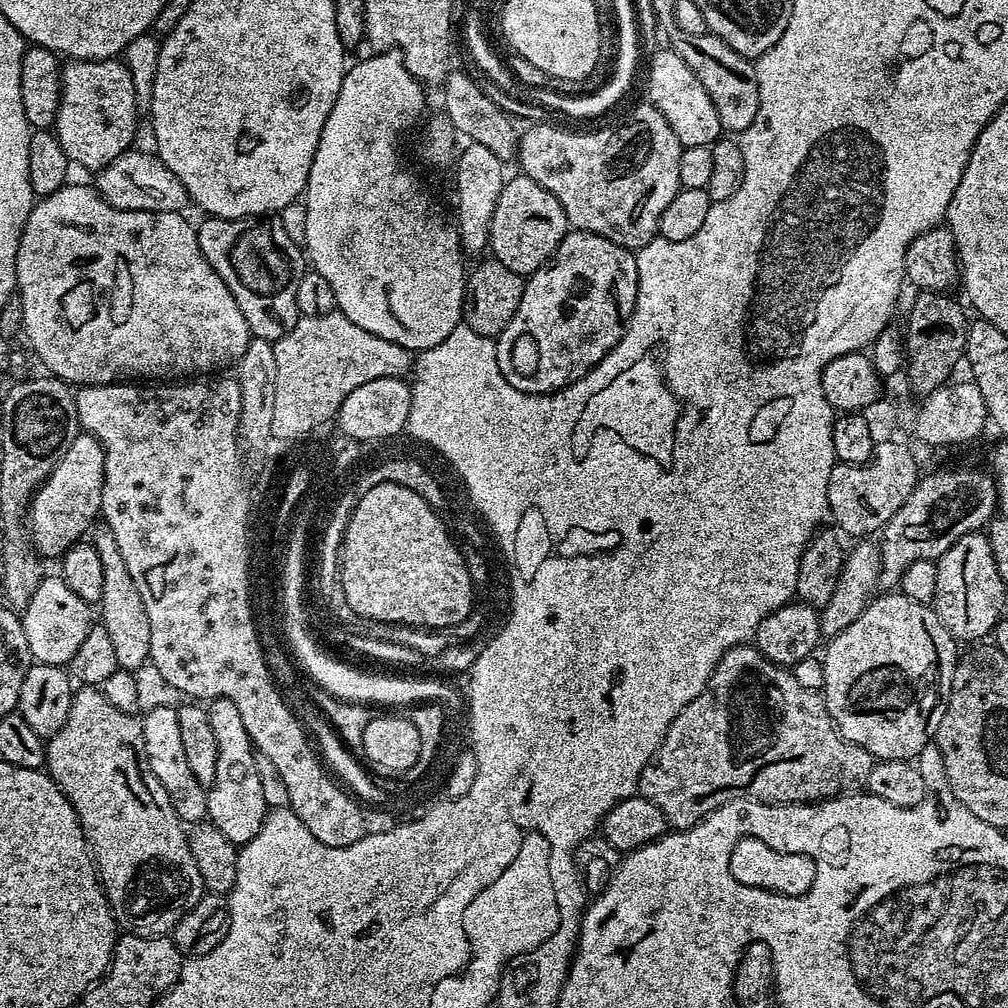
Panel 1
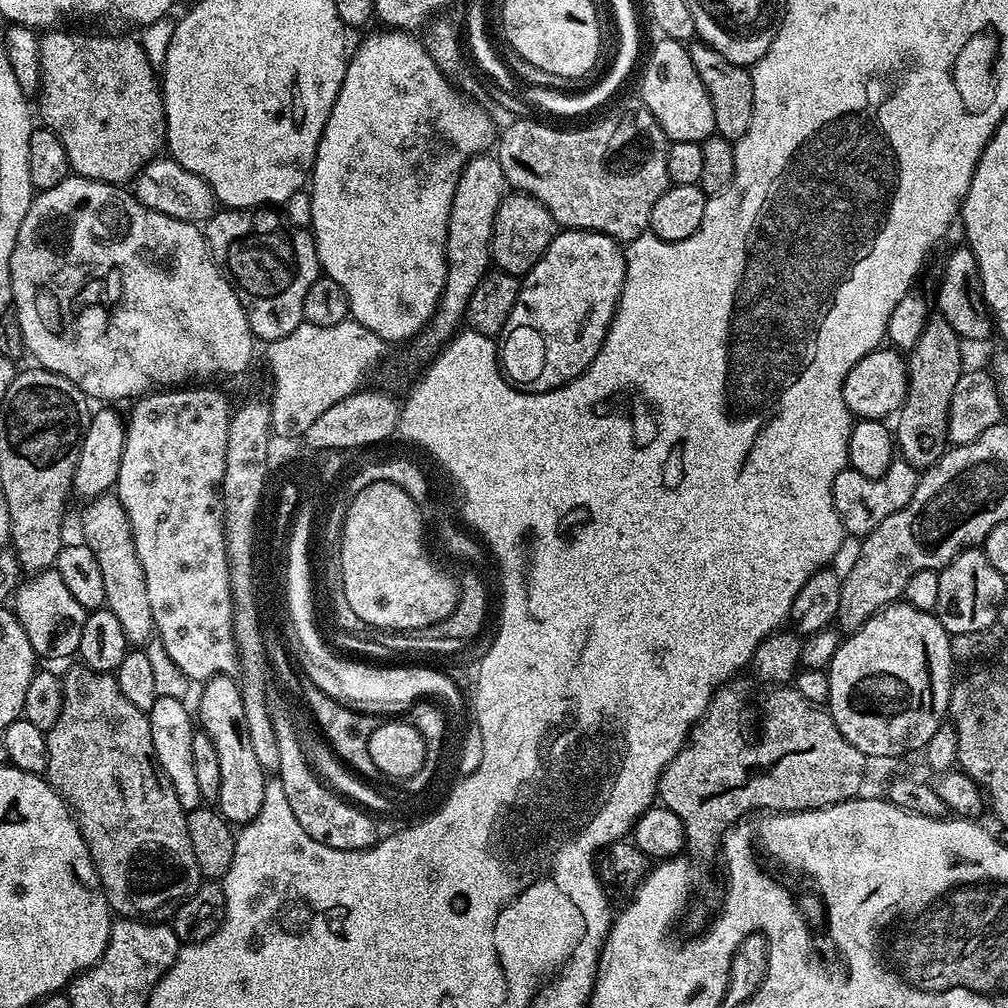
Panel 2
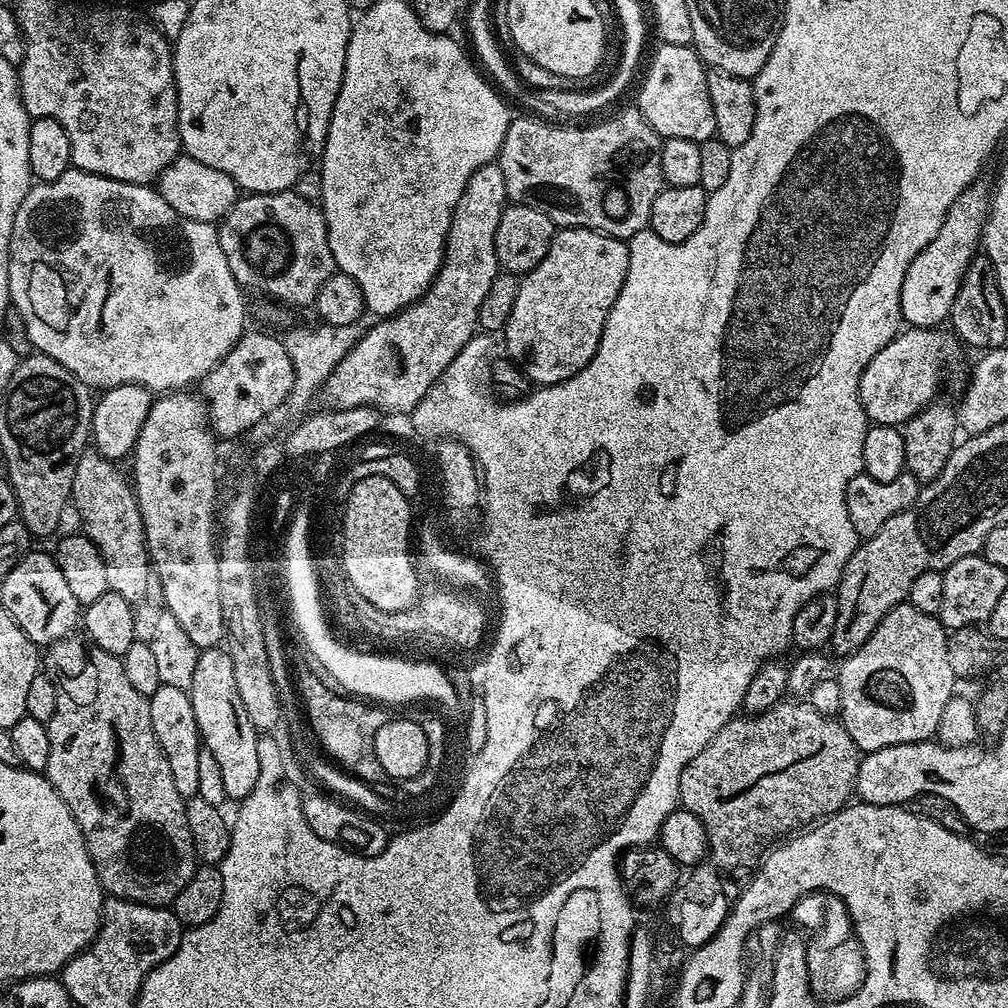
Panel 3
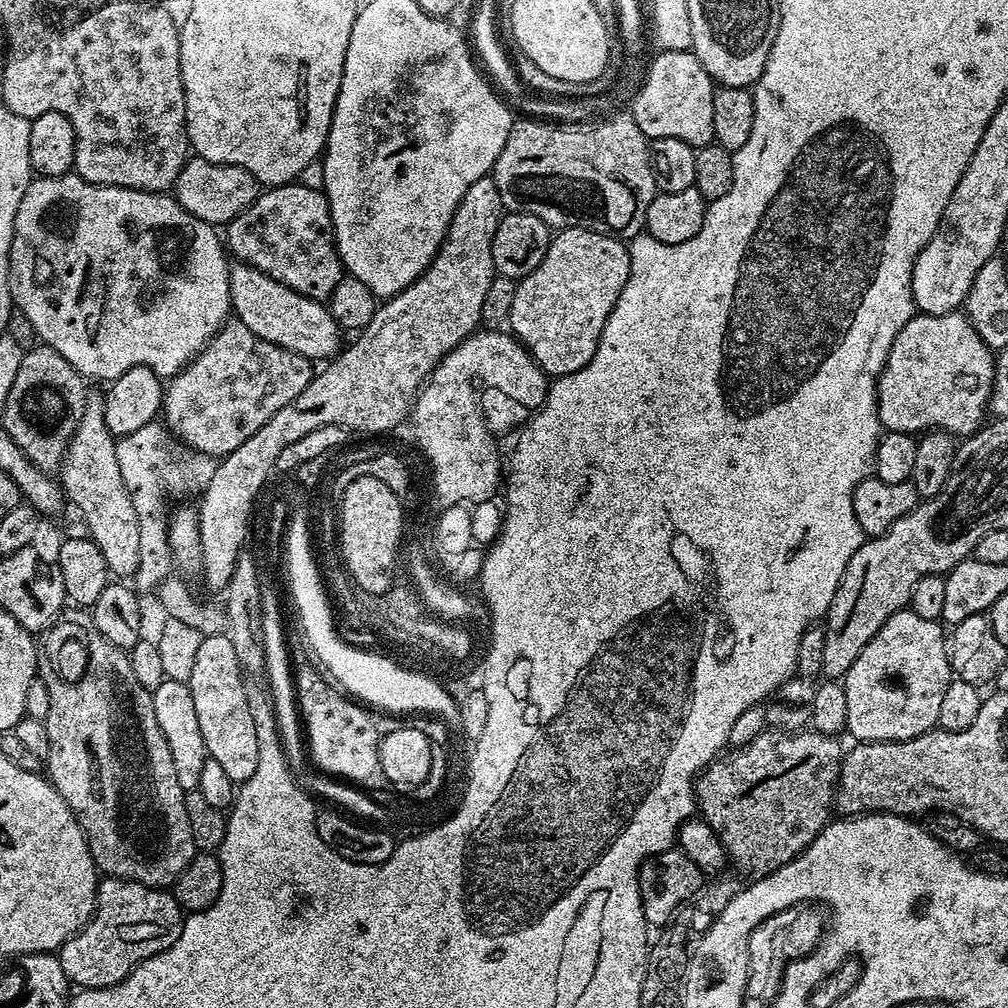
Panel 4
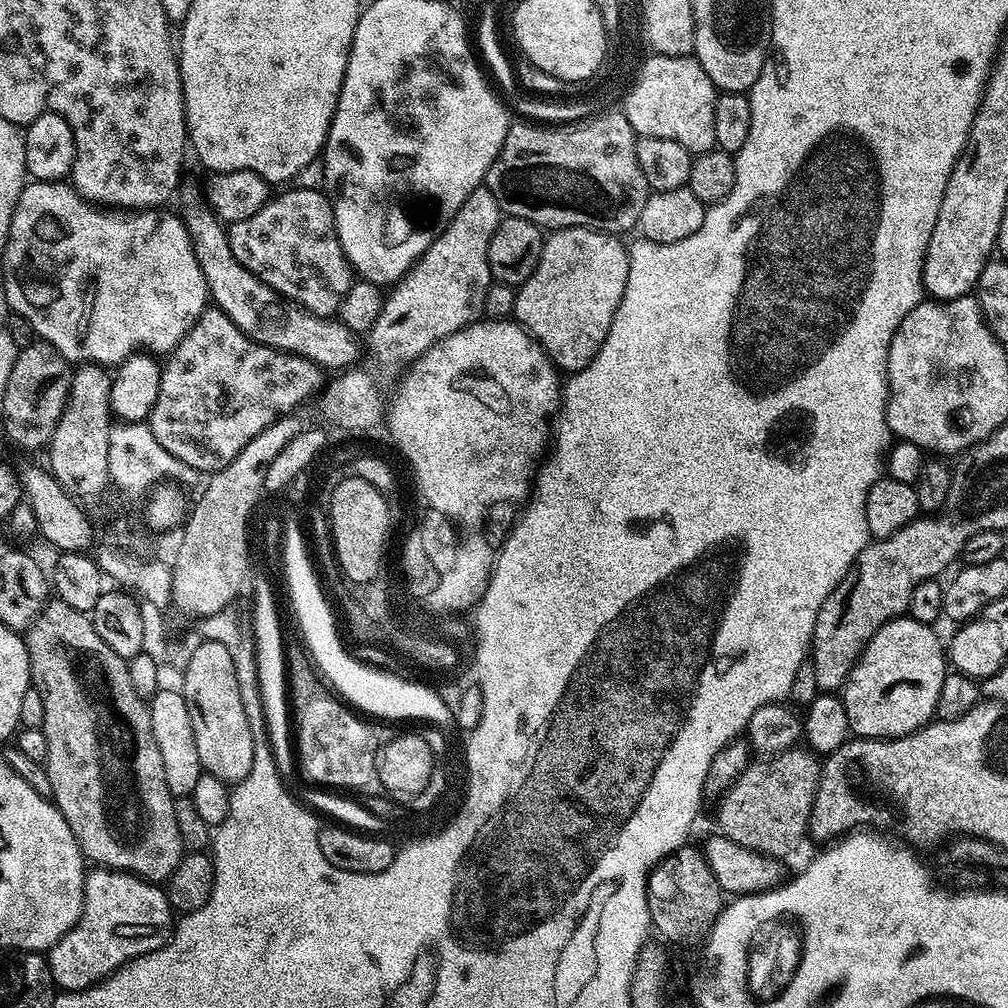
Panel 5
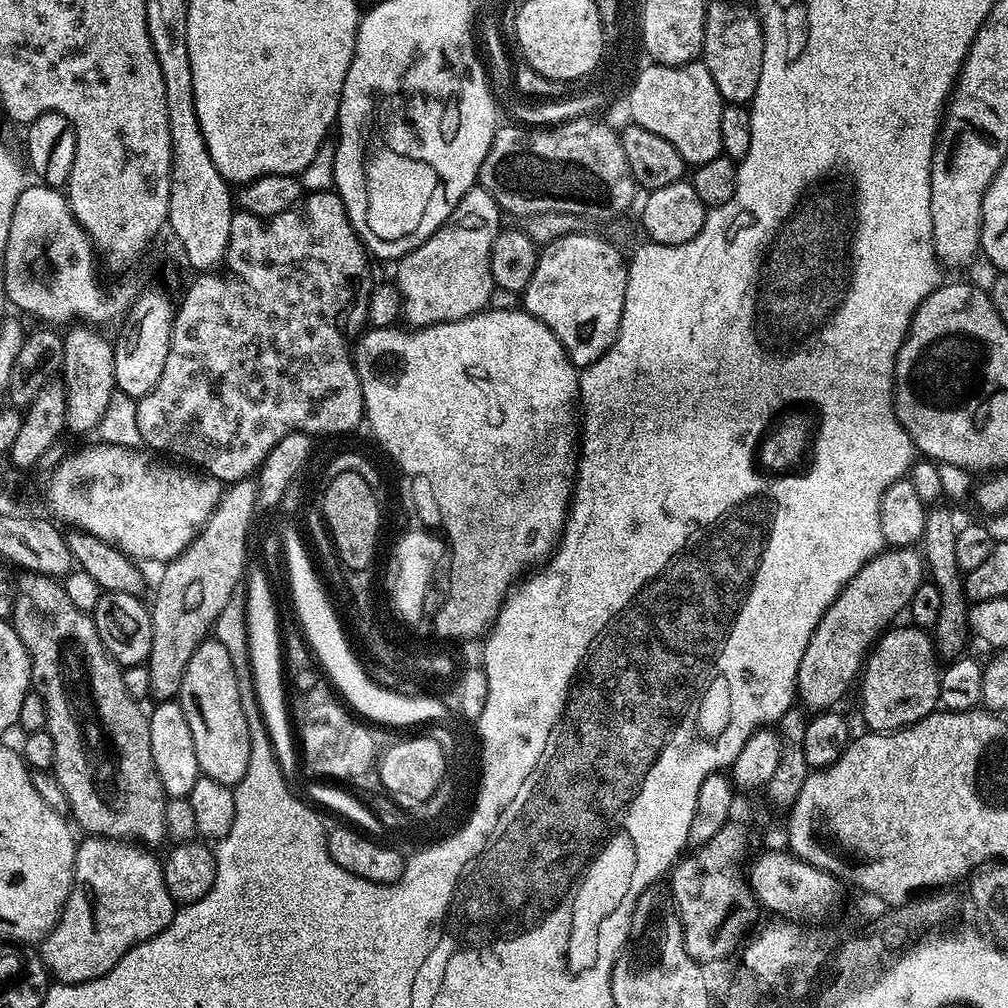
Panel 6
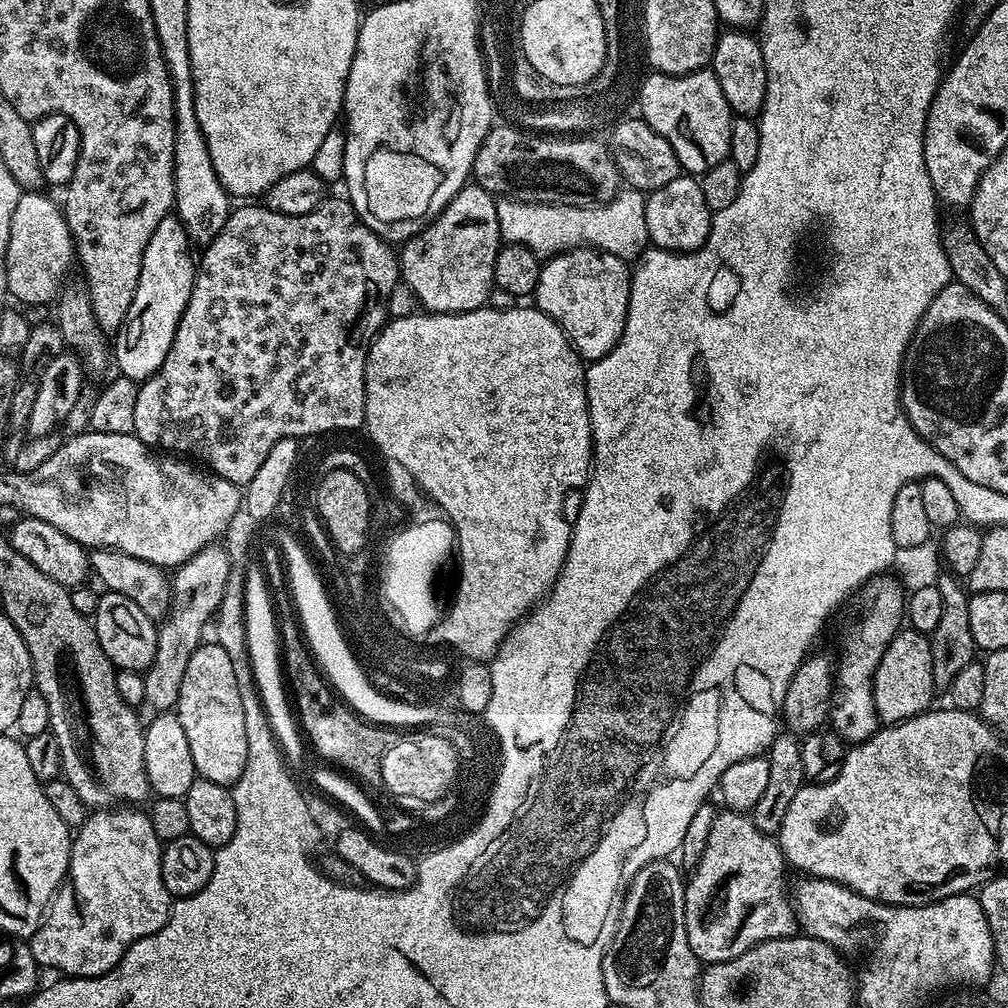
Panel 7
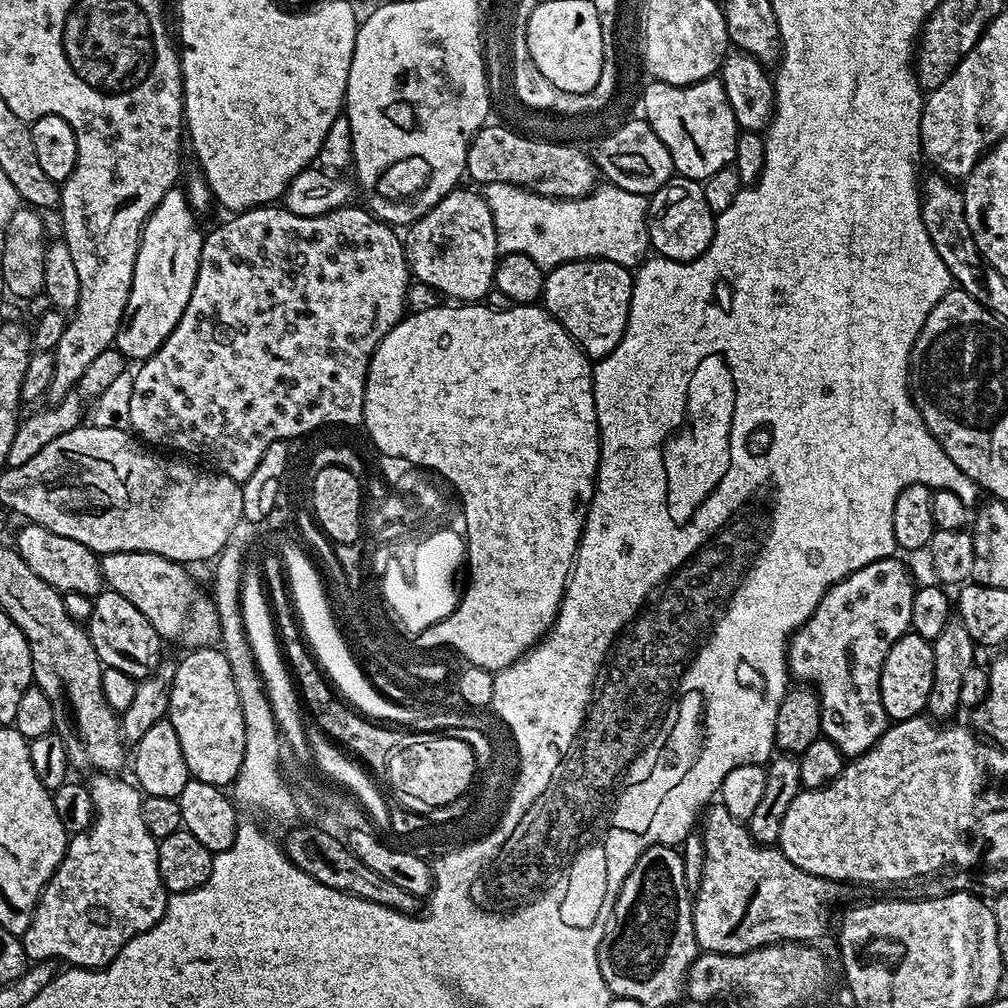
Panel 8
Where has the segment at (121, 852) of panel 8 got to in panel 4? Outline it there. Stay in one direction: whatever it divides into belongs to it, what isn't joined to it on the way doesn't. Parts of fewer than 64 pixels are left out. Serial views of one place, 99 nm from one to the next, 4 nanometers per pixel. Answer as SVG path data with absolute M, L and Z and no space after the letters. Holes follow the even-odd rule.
M111 878L101 879L96 886L96 909L92 911L92 919L89 920L72 939L67 940L63 946L59 948L58 955L60 957L60 965L66 974L66 978L75 985L77 989L113 988L115 984L121 984L137 964L141 964L144 960L149 960L151 956L157 956L165 952L166 949L172 948L174 942L178 942L181 923L182 910L176 904L175 895L169 894L167 891L158 888L143 888L141 884L131 884L129 880L113 880Z

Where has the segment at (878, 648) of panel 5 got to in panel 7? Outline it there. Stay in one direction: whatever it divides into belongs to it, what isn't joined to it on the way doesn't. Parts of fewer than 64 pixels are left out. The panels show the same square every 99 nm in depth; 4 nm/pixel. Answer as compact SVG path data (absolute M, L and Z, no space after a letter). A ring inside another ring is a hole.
M911 630L897 632L890 646L886 646L886 652L882 654L876 673L872 676L876 717L880 719L881 725L901 724L903 720L929 711L931 704L928 703L932 700L932 692L936 691L929 637L925 633Z

